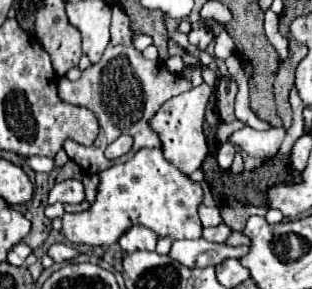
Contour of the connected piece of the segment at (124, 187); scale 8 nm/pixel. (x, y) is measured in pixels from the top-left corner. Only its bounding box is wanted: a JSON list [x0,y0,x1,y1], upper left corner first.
[62,148,202,246]

